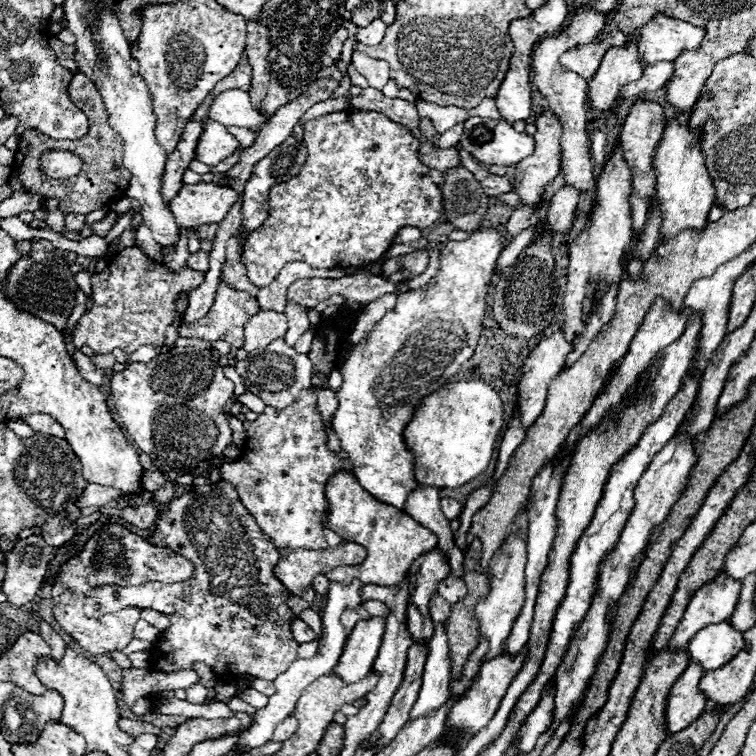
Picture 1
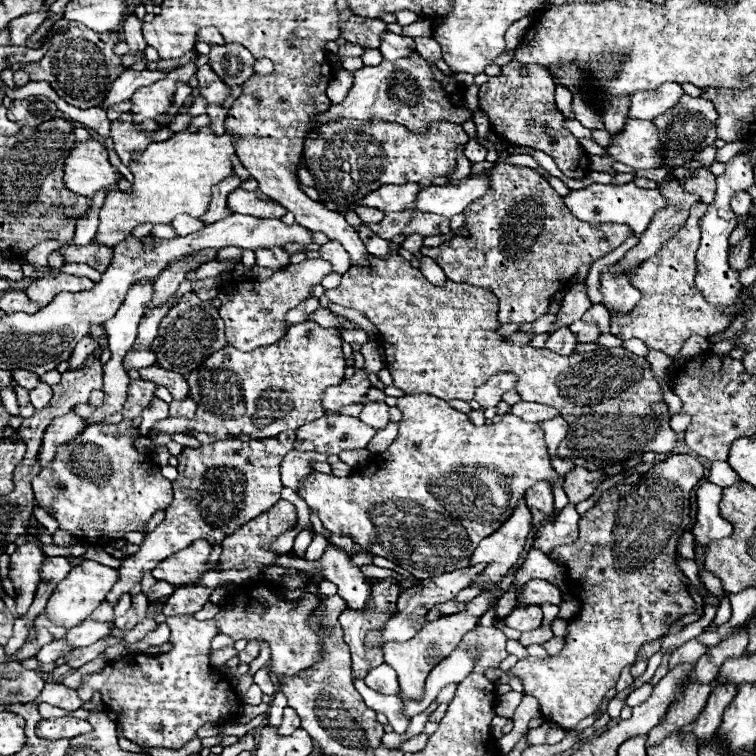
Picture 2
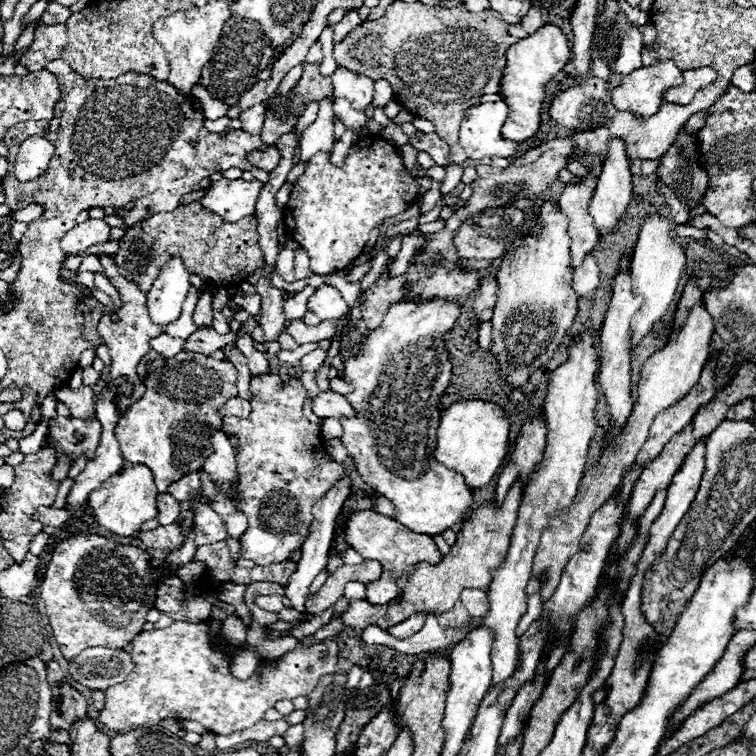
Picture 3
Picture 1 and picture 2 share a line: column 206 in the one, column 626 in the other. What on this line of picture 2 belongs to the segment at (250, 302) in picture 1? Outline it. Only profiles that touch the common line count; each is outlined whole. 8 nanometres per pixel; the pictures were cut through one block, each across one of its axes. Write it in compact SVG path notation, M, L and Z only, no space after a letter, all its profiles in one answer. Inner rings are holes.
M698 202L692 206L688 222L684 224L684 230L676 234L676 238L670 238L648 262L642 262L636 270L636 276L632 278L632 284L642 292L642 300L636 304L636 308L630 314L610 314L612 320L612 334L620 340L644 340L654 350L662 350L668 356L676 356L682 348L682 344L694 336L712 336L716 330L724 330L730 326L730 318L738 316L746 302L746 290L742 290L738 304L732 308L732 312L720 312L712 304L704 300L700 290L694 286L694 274L696 274L696 262L694 254L700 244L700 216L704 216L704 204Z

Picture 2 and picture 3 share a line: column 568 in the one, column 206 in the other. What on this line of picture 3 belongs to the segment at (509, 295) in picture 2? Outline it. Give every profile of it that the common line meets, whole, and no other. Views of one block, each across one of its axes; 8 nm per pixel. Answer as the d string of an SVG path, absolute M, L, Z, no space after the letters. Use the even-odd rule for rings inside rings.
M190 202L172 212L154 214L152 218L132 224L120 240L120 248L112 258L116 258L118 270L130 282L136 282L146 294L160 272L160 266L172 256L180 254L190 272L206 278L208 284L220 282L220 286L238 286L248 278L248 274L264 266L264 254L258 246L256 218L242 218L240 222L224 222L216 214L208 214L198 202Z

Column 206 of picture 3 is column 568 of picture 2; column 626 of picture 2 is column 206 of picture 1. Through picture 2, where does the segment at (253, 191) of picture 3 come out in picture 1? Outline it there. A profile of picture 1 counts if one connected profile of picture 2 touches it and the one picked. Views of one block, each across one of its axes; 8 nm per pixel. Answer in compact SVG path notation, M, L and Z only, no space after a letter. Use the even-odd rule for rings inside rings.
M184 184L184 190L170 202L170 210L180 228L220 224L228 210L238 202L238 192L216 184Z

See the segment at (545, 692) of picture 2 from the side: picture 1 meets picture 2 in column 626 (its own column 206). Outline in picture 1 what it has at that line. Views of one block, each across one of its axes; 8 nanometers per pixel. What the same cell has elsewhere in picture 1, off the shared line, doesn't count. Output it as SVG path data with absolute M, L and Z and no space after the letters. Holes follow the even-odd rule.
M220 480L210 486L208 484L196 488L192 486L180 498L174 498L166 506L162 516L156 520L156 528L148 536L148 542L154 546L166 546L192 560L196 568L194 578L176 584L148 582L138 588L128 588L128 586L120 588L114 584L92 588L86 594L86 604L90 609L85 611L88 617L100 617L126 606L152 608L166 614L170 618L170 628L162 632L150 656L152 658L150 668L156 672L186 670L192 668L192 662L204 662L214 670L216 676L224 680L232 680L242 674L250 674L262 680L276 680L278 674L288 670L288 666L296 660L298 642L292 638L290 630L292 622L296 620L296 614L292 612L292 608L286 606L288 590L272 574L274 566L280 560L280 552L272 544L272 540L262 534L262 530L254 522L252 514L240 502L236 488L230 482Z

